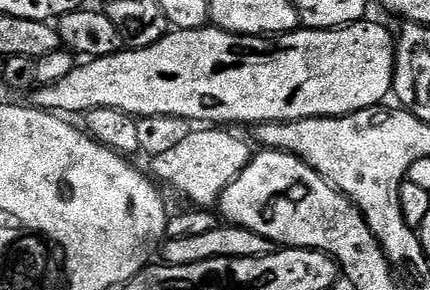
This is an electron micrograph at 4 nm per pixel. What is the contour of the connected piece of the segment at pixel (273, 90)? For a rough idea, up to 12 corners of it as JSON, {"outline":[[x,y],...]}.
{"outline":[[215,27],[94,57],[31,104],[216,127],[393,92],[393,30]]}

